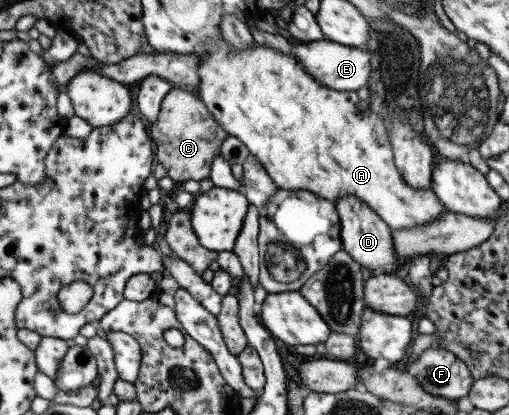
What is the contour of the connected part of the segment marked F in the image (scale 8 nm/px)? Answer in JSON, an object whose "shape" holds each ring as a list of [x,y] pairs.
{"shape":[[[443,347],[427,348],[405,370],[421,383],[426,393],[444,399],[466,397],[473,382],[465,364]]]}

